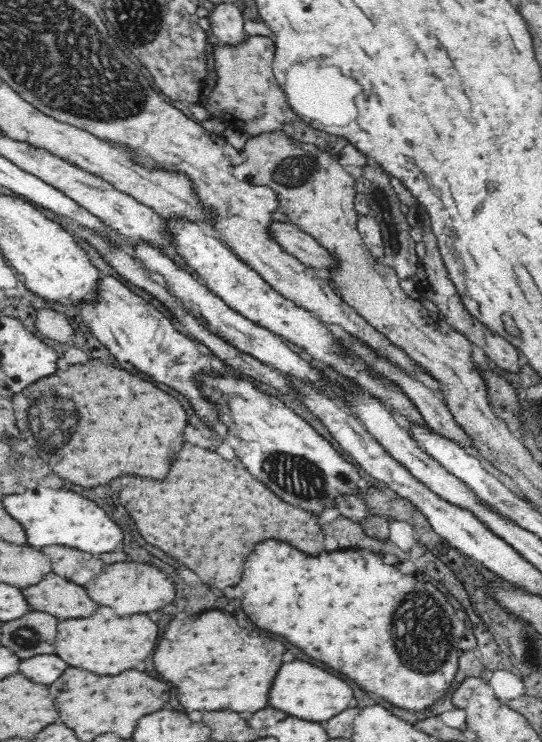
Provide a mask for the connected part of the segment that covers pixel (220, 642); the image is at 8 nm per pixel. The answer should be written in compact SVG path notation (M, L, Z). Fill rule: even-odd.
M210 610L192 624L172 620L154 650L154 664L160 674L178 690L178 700L188 710L234 710L256 712L268 706L268 692L282 666L284 646L266 636L252 636L236 624L232 614ZM214 660L214 672L206 672L206 662Z

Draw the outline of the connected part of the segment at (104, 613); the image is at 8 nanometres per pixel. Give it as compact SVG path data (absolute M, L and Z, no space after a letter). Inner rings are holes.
M100 606L90 618L62 620L58 624L56 654L70 666L78 666L102 676L116 676L136 668L156 646L156 624L146 614L120 618L112 608Z

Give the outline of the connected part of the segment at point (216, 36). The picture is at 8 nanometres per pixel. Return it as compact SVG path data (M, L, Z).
M228 2L216 4L207 19L210 22L209 35L218 43L237 45L248 37L243 29L245 24L243 12L234 4Z

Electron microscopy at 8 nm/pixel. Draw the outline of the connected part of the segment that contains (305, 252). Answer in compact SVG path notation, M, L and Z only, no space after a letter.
M273 221L268 226L268 233L280 243L284 251L294 255L307 267L326 268L329 271L336 268L338 262L332 258L332 253L295 224Z

